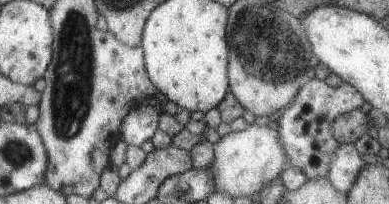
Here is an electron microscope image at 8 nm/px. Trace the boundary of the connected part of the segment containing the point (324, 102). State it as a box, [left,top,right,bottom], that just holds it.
[275,79,365,180]

